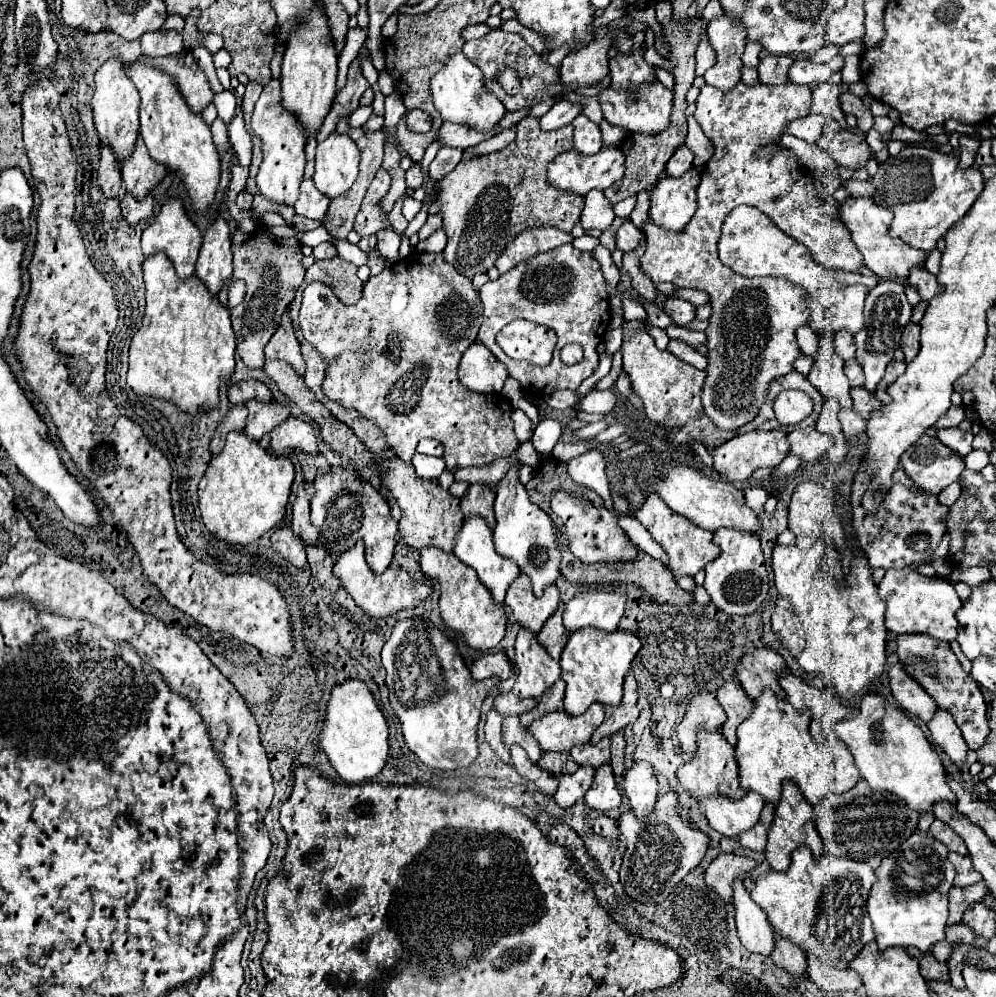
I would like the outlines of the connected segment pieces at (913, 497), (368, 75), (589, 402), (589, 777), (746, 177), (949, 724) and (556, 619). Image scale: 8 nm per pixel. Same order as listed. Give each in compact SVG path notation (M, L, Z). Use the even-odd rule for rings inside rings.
M903 469L893 473L893 485L885 491L875 513L853 505L853 527L857 533L857 545L867 555L871 569L905 569L911 563L919 563L933 555L941 543L947 527L949 507L937 501L937 495L917 487Z
M363 45L361 47L361 51L365 53L365 59L361 61L361 69L363 69L363 75L365 75L365 79L371 83L371 85L375 85L377 83L377 77L379 77L379 73L377 73L377 69L373 67L373 63L371 63L371 59L369 59L369 49Z
M593 389L585 395L585 399L581 401L581 411L587 411L587 413L609 413L617 403L617 395L613 391L599 391L599 389Z
M579 765L579 769L571 775L561 775L559 777L559 787L553 795L555 803L563 809L571 807L577 799L585 795L585 789L589 789L589 783L593 781L595 769L591 765Z
M739 81L731 91L723 93L717 87L703 85L701 93L697 97L697 109L695 109L695 119L701 125L703 133L711 139L715 153L707 161L707 165L701 171L701 183L699 183L699 199L697 199L697 211L689 225L685 225L683 231L665 231L665 229L653 229L653 221L647 219L643 225L645 239L647 239L647 249L641 257L641 269L655 281L655 283L675 283L677 287L691 287L691 289L701 289L707 291L711 297L713 305L713 317L707 327L707 349L709 349L709 367L707 367L707 379L703 385L703 407L705 413L713 419L713 423L721 429L733 431L739 429L741 425L749 423L755 415L757 409L765 401L765 393L769 383L775 377L787 375L793 371L793 361L801 355L801 349L795 339L797 327L805 325L809 321L809 305L807 305L807 291L801 289L799 285L793 285L785 277L741 277L733 273L729 267L725 267L719 257L717 257L717 241L721 237L721 225L725 215L735 209L737 205L751 205L763 211L777 223L781 231L785 231L789 237L793 237L797 243L805 245L811 253L811 257L817 263L823 263L827 269L841 269L841 271L851 271L859 273L863 261L861 253L851 241L849 229L839 221L823 213L821 209L821 199L819 193L815 191L813 185L813 175L807 167L803 167L797 157L785 149L779 143L779 137L785 133L785 127L801 117L809 115L811 109L811 89L809 85L745 85ZM767 145L777 145L779 149L773 155L767 157L757 157L757 151L767 147Z
M937 709L933 721L929 721L927 727L931 731L931 741L939 745L957 767L961 767L969 747L965 745L965 739L961 737L961 731L957 729L951 713L945 709Z
M561 601L559 603L559 609L547 619L547 623L543 625L543 629L537 633L537 639L541 641L541 645L556 660L560 659L561 651L563 651L563 647L567 643L567 633L565 633L565 627L563 627L563 621L561 621L563 609L565 609L565 603Z

